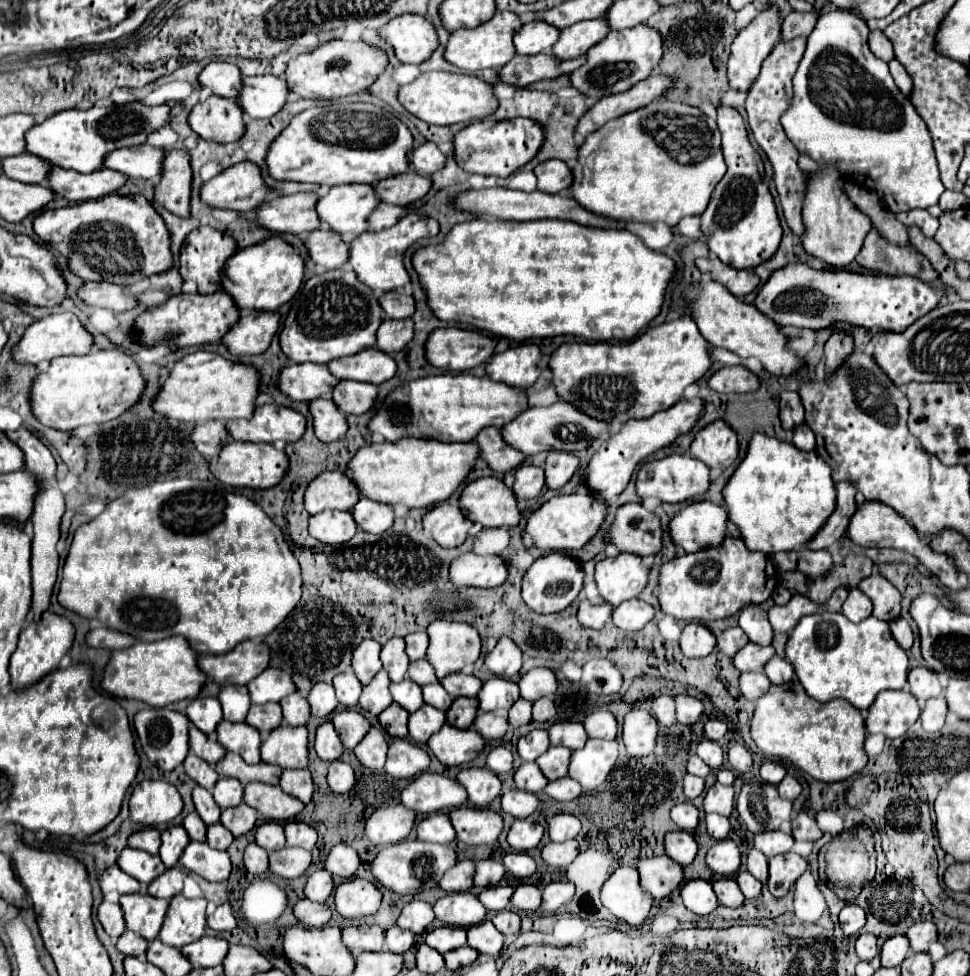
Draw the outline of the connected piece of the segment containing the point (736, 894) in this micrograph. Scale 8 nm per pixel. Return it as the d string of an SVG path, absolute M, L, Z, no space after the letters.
M722 877L722 879L714 881L712 887L714 887L714 893L722 905L734 909L734 907L740 907L744 903L742 891L738 889L738 883L732 877Z

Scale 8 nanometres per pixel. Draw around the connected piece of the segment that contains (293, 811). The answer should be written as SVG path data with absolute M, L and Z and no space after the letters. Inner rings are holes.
M268 783L244 785L244 803L254 807L260 817L268 821L286 821L296 817L304 809L302 801L284 793L278 785Z

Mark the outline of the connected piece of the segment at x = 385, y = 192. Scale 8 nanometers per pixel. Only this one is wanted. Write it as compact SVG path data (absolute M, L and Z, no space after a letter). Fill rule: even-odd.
M406 171L396 177L374 183L374 193L378 193L380 203L404 207L404 205L410 205L410 203L418 201L420 197L424 197L428 193L430 185L432 183L428 177L422 177L414 171Z

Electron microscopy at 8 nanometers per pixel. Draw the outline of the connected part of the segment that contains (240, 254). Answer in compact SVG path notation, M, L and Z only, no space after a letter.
M280 237L266 239L258 245L238 249L222 269L222 291L226 291L238 309L276 311L288 303L300 289L304 277L304 257Z

